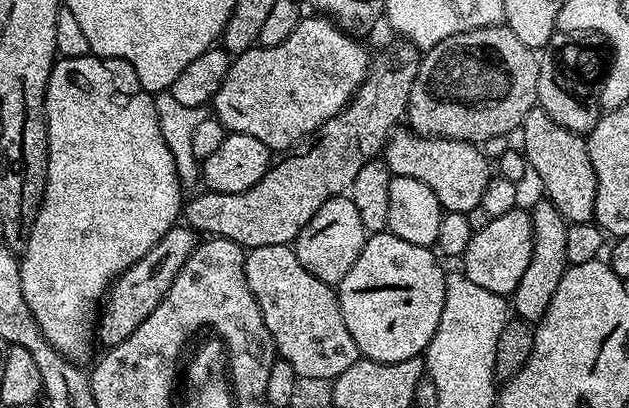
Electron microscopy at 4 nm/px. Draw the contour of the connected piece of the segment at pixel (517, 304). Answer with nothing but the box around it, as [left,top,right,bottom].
[511,199,569,323]

